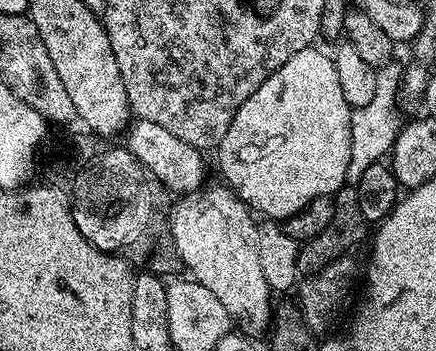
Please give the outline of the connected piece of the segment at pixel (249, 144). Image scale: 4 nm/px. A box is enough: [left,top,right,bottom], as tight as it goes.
[215,46,353,222]

